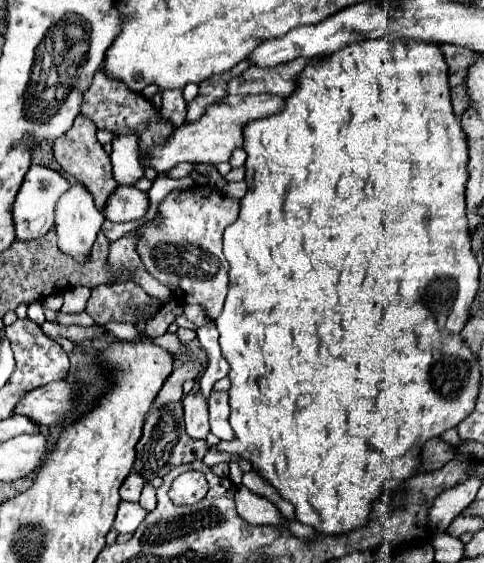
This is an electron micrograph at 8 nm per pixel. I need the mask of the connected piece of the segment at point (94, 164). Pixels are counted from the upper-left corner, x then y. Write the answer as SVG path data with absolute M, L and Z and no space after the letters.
M78 116L74 120L74 126L70 128L68 134L64 134L62 138L58 138L54 142L54 156L58 160L58 164L72 176L76 176L78 182L82 182L88 192L94 196L94 202L96 202L96 208L98 210L104 210L108 198L112 196L112 190L116 190L118 182L114 180L112 176L112 164L110 164L110 156L104 152L102 144L96 140L96 126L84 118L84 116Z

